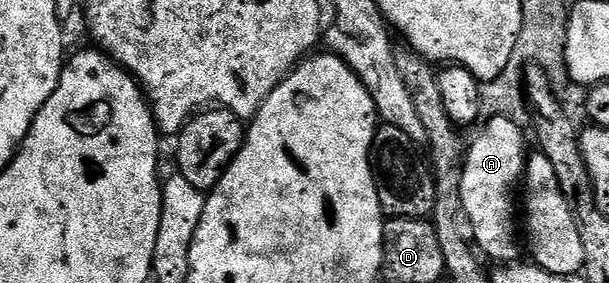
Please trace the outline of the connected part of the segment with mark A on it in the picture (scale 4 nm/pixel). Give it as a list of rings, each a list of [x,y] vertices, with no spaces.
[[[505,117],[487,119],[482,127],[483,132],[472,143],[470,140],[465,151],[461,201],[463,211],[469,213],[469,221],[473,221],[473,233],[478,250],[488,260],[489,258],[496,259],[496,264],[507,265],[518,260],[515,258],[519,255],[519,247],[521,251],[520,240],[519,243],[515,240],[517,199],[516,196],[515,199],[511,196],[511,187],[520,186],[525,174],[529,148],[523,140],[524,128]]]

